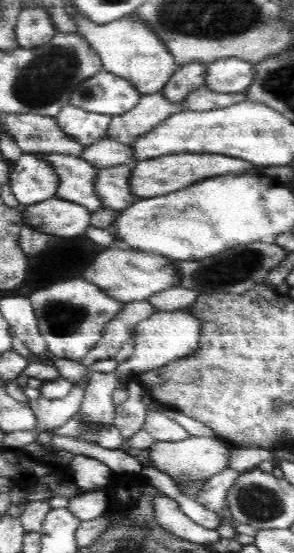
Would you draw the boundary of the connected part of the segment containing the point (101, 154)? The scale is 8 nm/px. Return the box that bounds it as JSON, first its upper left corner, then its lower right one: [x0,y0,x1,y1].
[80,136,140,168]

